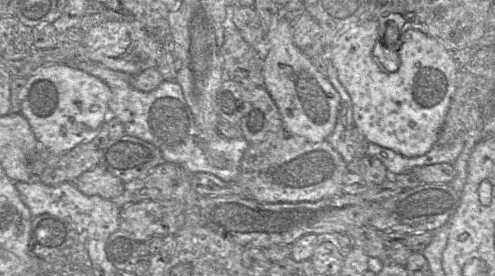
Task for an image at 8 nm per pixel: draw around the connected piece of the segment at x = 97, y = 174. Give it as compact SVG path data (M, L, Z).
M99 165L82 173L73 183L83 194L97 195L109 200L119 196L125 184Z

